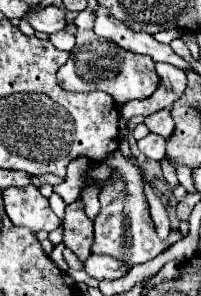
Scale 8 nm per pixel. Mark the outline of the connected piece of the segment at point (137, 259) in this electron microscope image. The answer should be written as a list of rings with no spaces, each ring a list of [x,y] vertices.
[[[120,151],[112,153],[104,163],[112,165],[116,171],[112,175],[112,183],[102,187],[100,193],[100,213],[94,221],[94,245],[92,245],[92,253],[102,253],[102,255],[112,255],[120,261],[128,261],[130,265],[138,265],[138,263],[146,263],[150,259],[154,259],[156,255],[160,255],[162,251],[166,251],[170,245],[174,245],[176,241],[180,241],[184,235],[182,231],[174,231],[166,241],[158,239],[156,229],[152,229],[152,221],[148,219],[148,203],[142,191],[142,179],[138,169],[126,159],[122,157]]]

